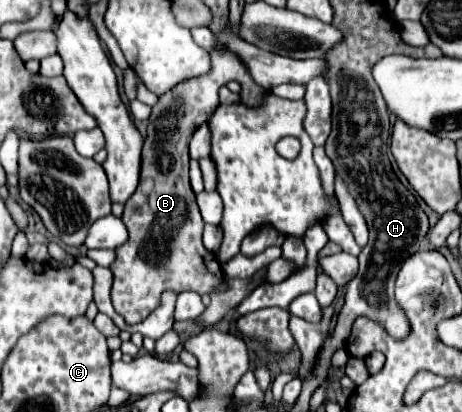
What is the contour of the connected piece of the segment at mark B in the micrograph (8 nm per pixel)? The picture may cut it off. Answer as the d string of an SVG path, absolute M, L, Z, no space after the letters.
M223 45L211 51L211 69L201 75L187 79L159 97L151 107L151 117L147 125L147 137L141 153L141 179L137 191L125 203L123 223L129 231L129 239L123 247L117 247L117 259L111 265L113 289L111 299L115 311L125 319L127 325L141 323L159 307L161 293L173 291L195 291L201 297L209 297L209 305L203 315L195 319L199 329L217 325L231 309L235 309L251 291L265 285L267 269L259 269L249 279L229 279L225 277L217 257L205 249L201 241L203 219L195 203L195 193L189 185L189 141L197 127L205 123L219 105L219 87L230 81L241 85L241 100L249 107L263 105L269 91L257 85L245 67L245 63Z

